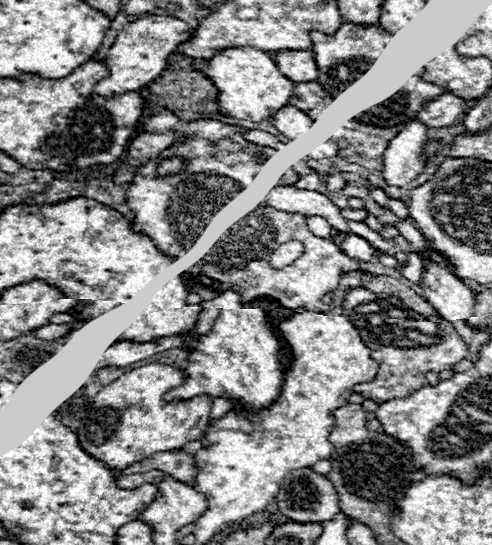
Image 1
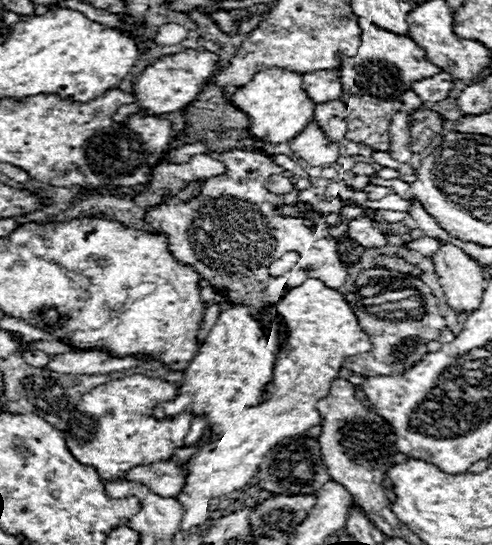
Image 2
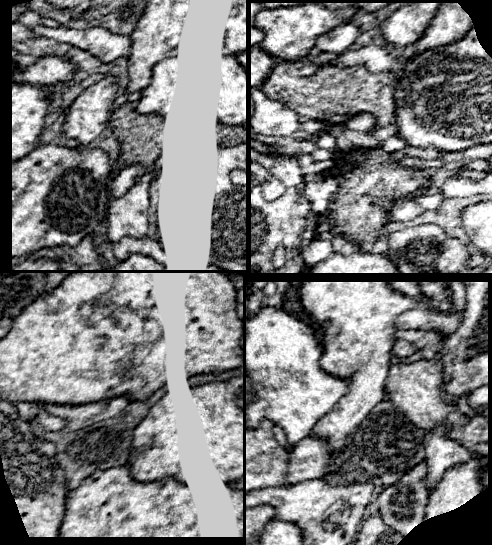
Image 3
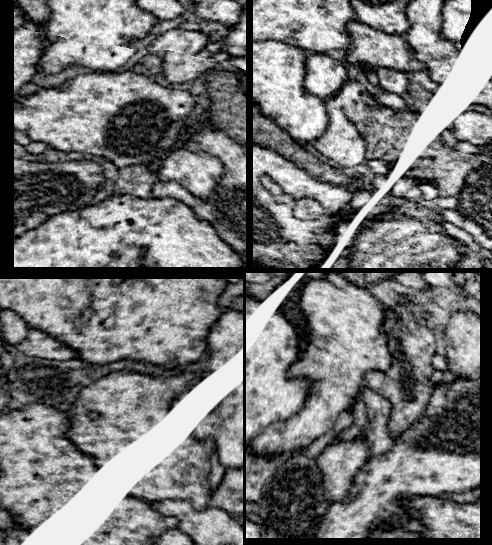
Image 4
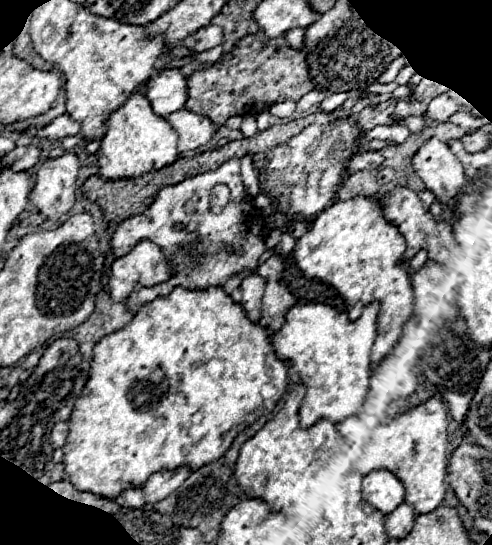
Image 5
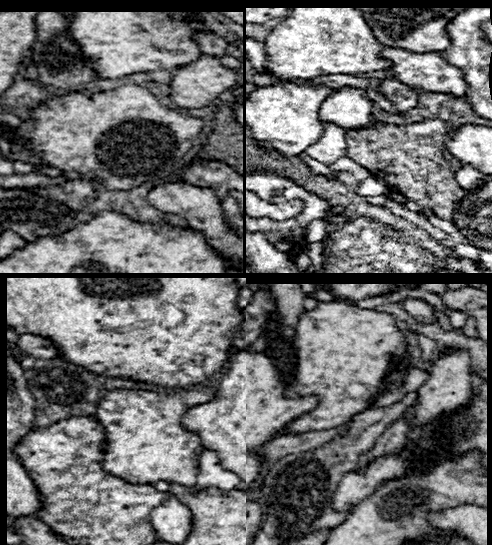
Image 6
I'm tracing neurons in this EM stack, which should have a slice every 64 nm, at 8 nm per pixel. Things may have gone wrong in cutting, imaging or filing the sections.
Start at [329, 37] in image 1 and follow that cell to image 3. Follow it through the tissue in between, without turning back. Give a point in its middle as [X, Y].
[288, 33]

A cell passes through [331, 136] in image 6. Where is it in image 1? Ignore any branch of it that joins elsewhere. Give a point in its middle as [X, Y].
[293, 123]

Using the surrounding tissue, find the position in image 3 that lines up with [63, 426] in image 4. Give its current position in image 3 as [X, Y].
[136, 471]

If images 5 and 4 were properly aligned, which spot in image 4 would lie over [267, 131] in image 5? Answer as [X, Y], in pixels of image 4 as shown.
[398, 197]

